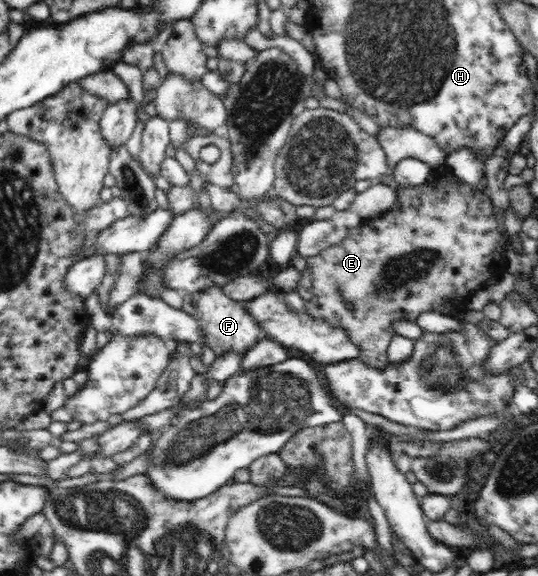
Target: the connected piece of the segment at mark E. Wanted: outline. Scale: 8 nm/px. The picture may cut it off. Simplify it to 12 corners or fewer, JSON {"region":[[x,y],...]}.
{"region":[[445,177],[305,258],[305,312],[371,367],[392,322],[505,266],[488,195]]}

